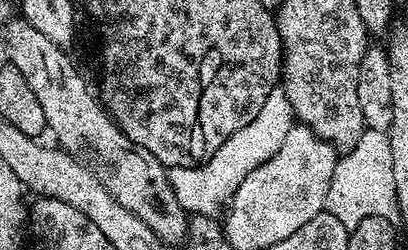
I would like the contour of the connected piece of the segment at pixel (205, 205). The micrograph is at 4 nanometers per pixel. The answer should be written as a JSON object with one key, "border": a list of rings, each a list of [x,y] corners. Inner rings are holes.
{"border":[[[268,104],[260,108],[252,124],[224,140],[224,144],[220,144],[220,148],[216,148],[216,152],[201,166],[169,167],[172,192],[176,192],[176,200],[180,200],[187,215],[217,215],[229,203],[244,176],[248,176],[248,172],[267,162],[278,151],[280,144],[284,144],[284,136],[288,136],[290,127],[296,122],[294,109],[289,104],[274,105]]]}

